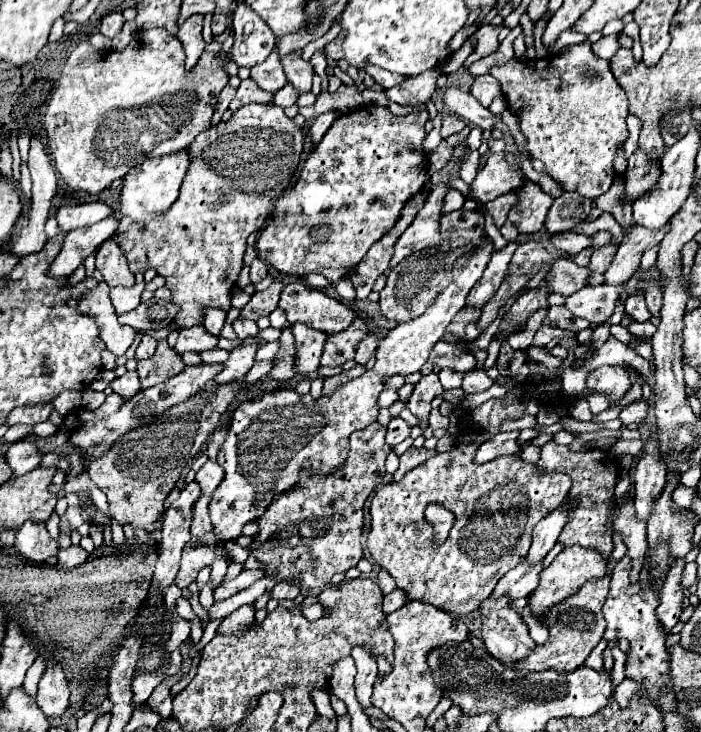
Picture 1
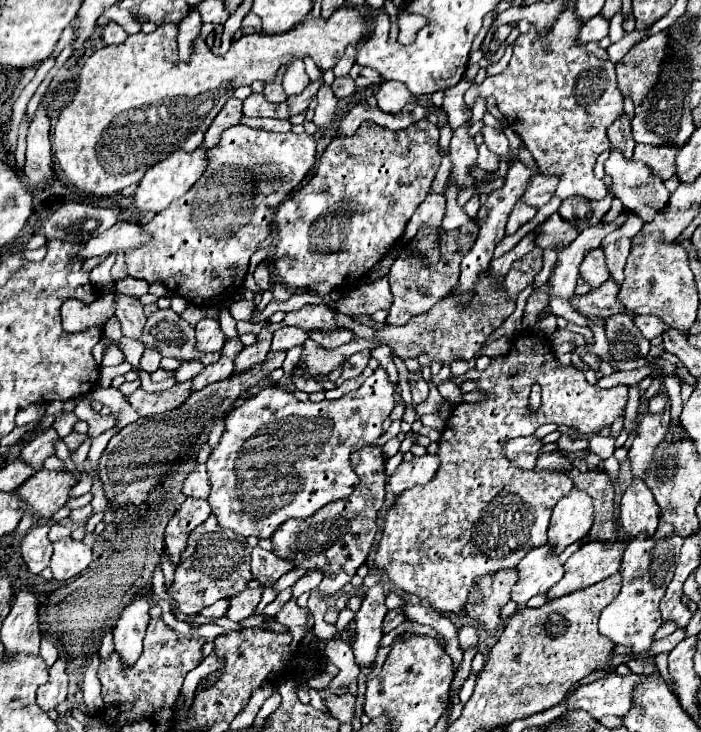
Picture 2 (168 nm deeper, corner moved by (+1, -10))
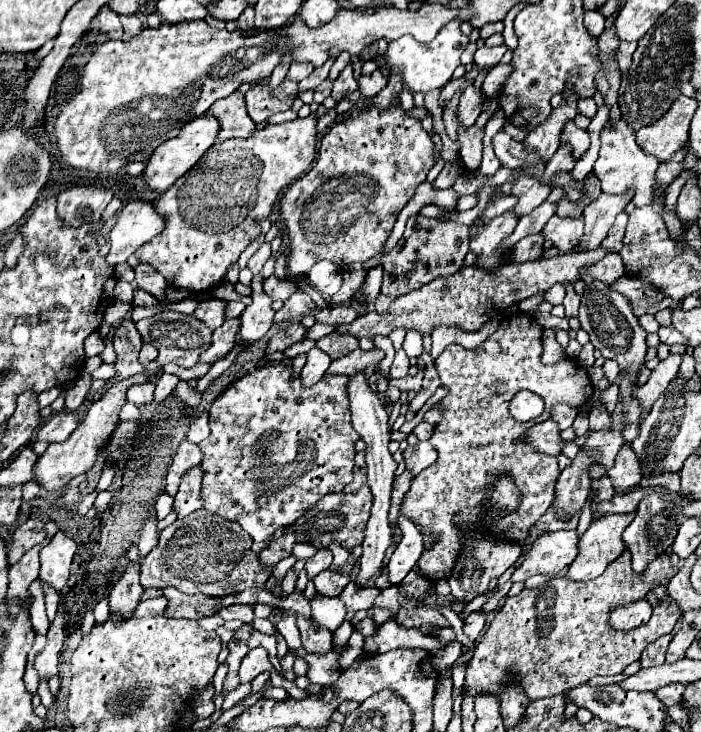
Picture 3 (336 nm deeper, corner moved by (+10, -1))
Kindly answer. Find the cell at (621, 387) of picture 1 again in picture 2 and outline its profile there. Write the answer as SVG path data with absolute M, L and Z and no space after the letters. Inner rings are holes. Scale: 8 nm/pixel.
M523 330L513 338L509 352L491 358L491 364L485 370L479 372L477 368L471 368L461 376L451 374L449 380L453 384L475 380L477 390L485 392L485 400L453 406L447 428L439 438L437 456L441 460L441 468L435 480L405 490L395 500L395 506L387 512L383 538L375 554L377 570L387 574L399 590L419 596L441 614L463 612L467 594L473 588L473 580L477 576L493 574L503 568L513 568L527 552L531 552L531 548L543 546L547 542L547 526L553 506L573 488L571 478L563 472L537 472L515 466L503 454L503 446L507 444L507 440L533 434L541 424L557 422L558 426L574 427L581 434L591 434L605 426L611 426L627 404L627 386L615 386L609 390L593 386L585 380L583 372L575 370L573 366L563 366L551 348L553 346L547 336L535 330ZM533 384L539 384L543 388L543 404L535 414L529 414L527 402Z

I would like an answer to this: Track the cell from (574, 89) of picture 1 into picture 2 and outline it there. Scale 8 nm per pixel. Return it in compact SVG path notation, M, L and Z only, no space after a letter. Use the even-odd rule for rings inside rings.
M565 2L563 12L559 14L557 22L549 28L545 36L537 32L531 24L527 34L519 34L513 44L513 56L509 66L497 74L487 76L483 84L473 84L465 94L465 104L473 106L475 98L493 96L497 100L499 112L511 122L511 130L519 134L525 148L533 154L539 172L559 176L559 186L555 196L571 198L571 196L585 196L589 200L601 200L607 194L607 186L603 180L597 180L593 174L593 166L601 152L609 150L609 138L605 134L607 126L611 126L623 114L623 94L619 92L615 80L615 64L607 60L607 50L599 48L597 42L579 44L579 30L583 28L583 20L579 20L575 12L575 2Z

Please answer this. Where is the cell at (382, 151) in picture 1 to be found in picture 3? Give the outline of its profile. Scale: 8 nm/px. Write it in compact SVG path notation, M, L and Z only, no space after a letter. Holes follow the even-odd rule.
M402 107L380 113L378 109L366 109L356 117L336 123L320 141L320 151L312 163L312 169L296 179L280 201L280 215L288 231L288 255L286 267L292 277L306 275L316 261L328 259L338 267L352 263L364 263L378 255L392 233L398 213L412 199L416 185L422 183L434 165L434 143L424 131L422 123L408 115Z

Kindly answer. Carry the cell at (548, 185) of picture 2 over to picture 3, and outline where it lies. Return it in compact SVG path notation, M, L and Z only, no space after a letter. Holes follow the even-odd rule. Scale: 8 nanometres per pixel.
M560 147L560 149L554 153L554 157L546 163L546 169L544 169L544 175L542 175L540 183L548 185L550 179L552 179L552 175L558 173L558 171L572 171L572 169L574 169L574 163L576 163L576 161L574 161L572 155L570 155L570 147Z

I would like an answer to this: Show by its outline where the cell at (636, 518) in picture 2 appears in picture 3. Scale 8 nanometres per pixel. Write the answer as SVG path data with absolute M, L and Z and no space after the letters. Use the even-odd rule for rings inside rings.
M624 443L620 453L616 455L614 467L606 471L606 475L612 479L612 485L616 489L616 493L626 493L634 487L640 485L642 479L642 469L638 463L638 457L630 451L630 445Z

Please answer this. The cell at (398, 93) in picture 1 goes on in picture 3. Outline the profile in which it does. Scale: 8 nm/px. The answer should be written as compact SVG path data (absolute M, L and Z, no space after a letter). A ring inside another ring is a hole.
M376 69L372 75L362 77L362 79L358 81L358 87L360 87L360 91L362 91L364 97L372 99L376 93L380 93L380 91L386 87L386 77Z

